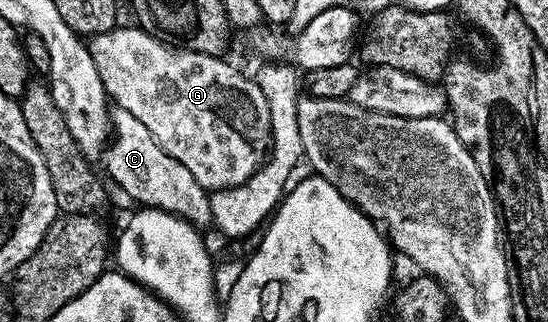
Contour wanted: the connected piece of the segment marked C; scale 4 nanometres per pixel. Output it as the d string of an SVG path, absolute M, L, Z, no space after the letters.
M111 107L111 130L113 134L105 147L107 171L129 198L136 199L143 207L156 207L158 211L173 213L194 227L206 229L212 226L209 192L197 185L197 177L193 177L177 157L169 157L169 153L161 149L149 129L145 129L129 109Z

